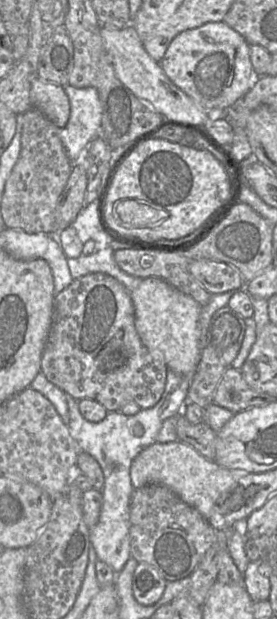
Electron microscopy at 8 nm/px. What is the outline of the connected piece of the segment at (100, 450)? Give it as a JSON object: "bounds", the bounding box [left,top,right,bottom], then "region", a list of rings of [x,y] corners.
{"bounds":[65,369,190,573],"region":[[[168,369],[164,393],[159,402],[148,409],[141,409],[132,416],[120,411],[108,412],[100,422],[90,422],[80,413],[78,401],[68,393],[65,394],[68,411],[68,429],[77,442],[80,451],[93,456],[100,464],[105,482],[102,492],[103,504],[98,523],[90,529],[90,542],[99,560],[108,564],[119,573],[132,556],[130,549],[130,498],[134,487],[130,478],[130,467],[133,459],[146,447],[156,443],[163,422],[179,415],[186,405],[190,377],[184,377]]]}

